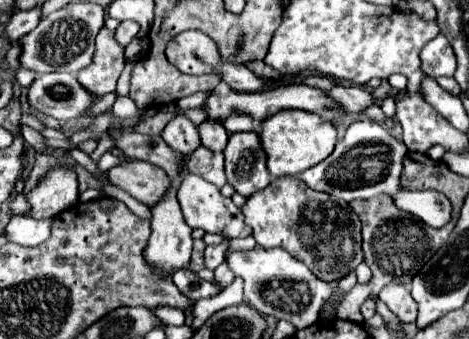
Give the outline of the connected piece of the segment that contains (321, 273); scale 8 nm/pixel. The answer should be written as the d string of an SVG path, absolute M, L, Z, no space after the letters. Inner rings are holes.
M295 176L271 180L267 188L255 192L243 204L245 224L253 228L253 238L261 248L285 248L321 280L341 280L363 262L361 222L347 204L325 192L311 190Z

